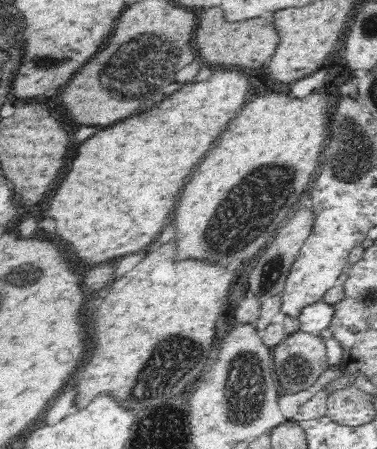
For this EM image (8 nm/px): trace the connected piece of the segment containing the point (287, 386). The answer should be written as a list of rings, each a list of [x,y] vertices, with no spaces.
[[[296,330],[289,335],[288,339],[272,349],[275,371],[280,379],[283,392],[298,393],[308,390],[329,367],[326,340],[322,335],[314,334],[314,332]]]

